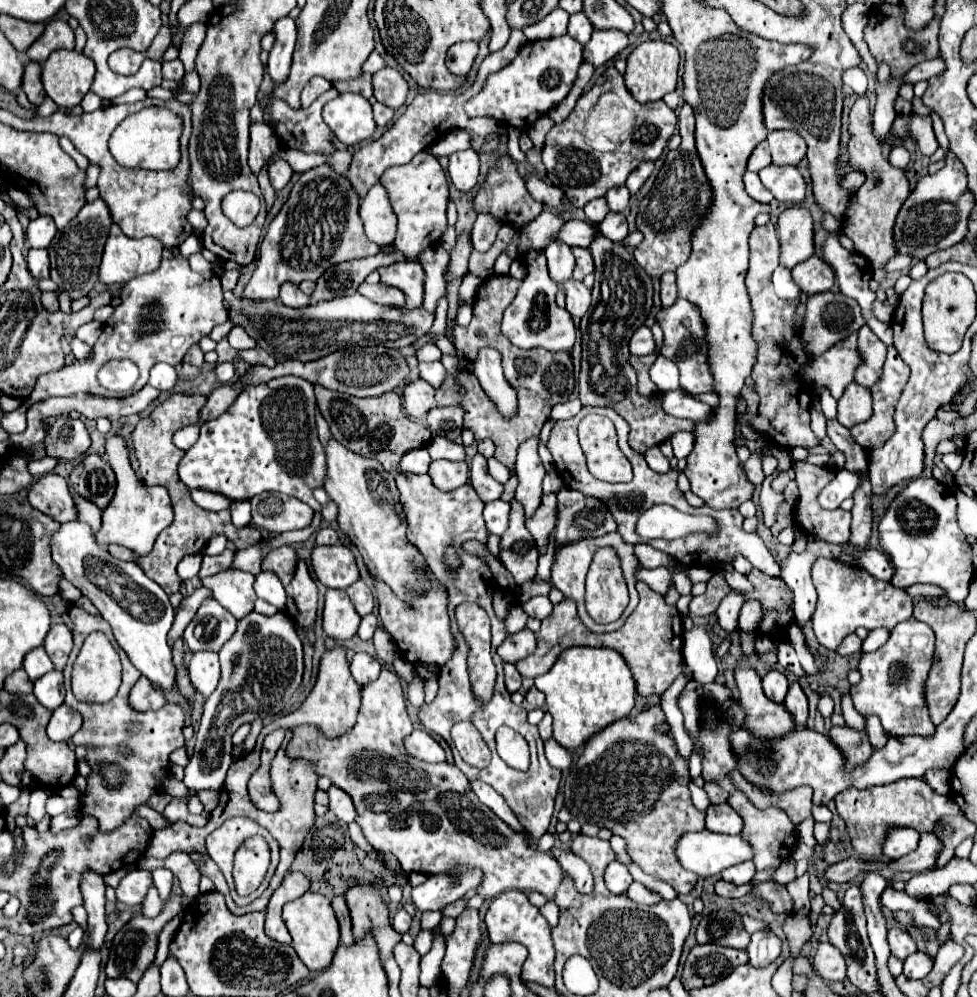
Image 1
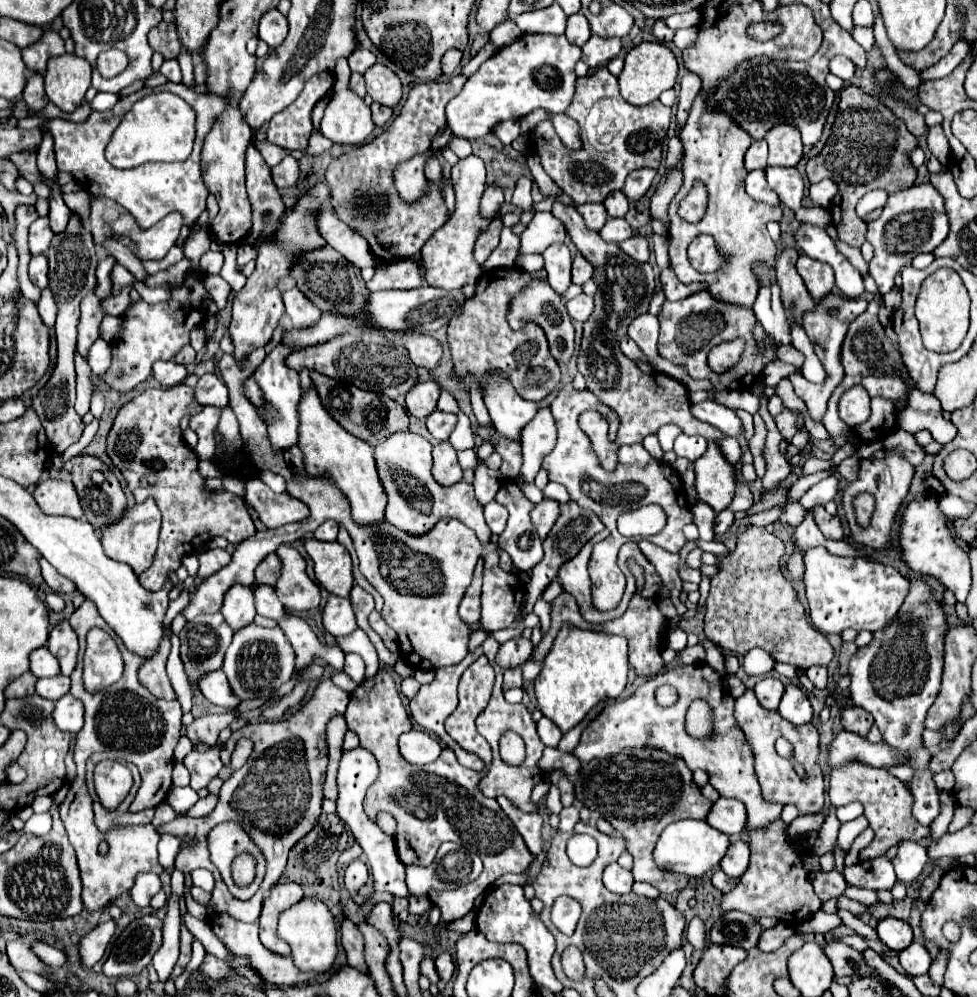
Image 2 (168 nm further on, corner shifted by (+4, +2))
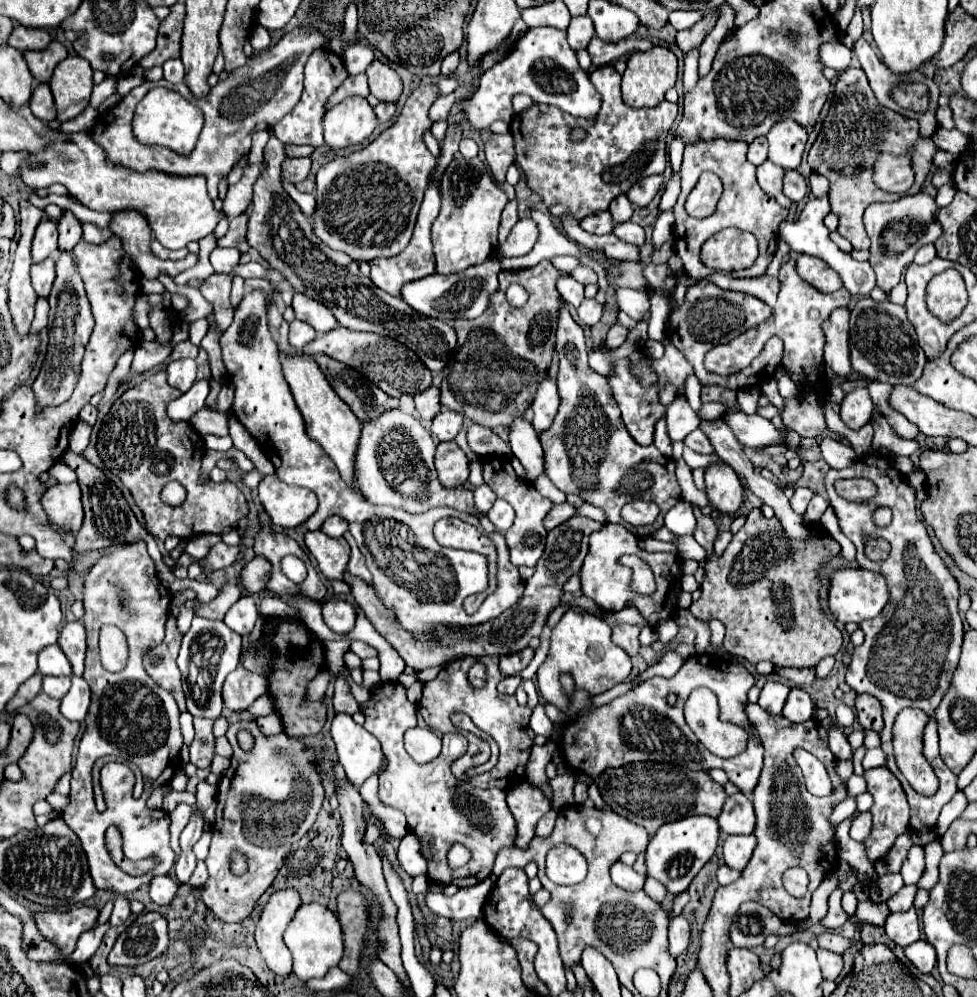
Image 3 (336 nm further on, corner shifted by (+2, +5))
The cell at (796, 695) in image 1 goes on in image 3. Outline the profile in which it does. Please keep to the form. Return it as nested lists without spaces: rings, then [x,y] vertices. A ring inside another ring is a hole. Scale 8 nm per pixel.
[[[793,687],[789,691],[789,697],[785,701],[783,707],[783,715],[791,721],[791,723],[805,723],[809,719],[813,719],[813,699],[807,691]]]

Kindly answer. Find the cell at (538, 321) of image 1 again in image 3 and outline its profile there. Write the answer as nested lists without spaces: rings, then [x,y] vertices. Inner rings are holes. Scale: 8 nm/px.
[[[565,303],[561,305],[561,311],[559,311],[555,349],[557,349],[557,355],[561,359],[559,361],[559,375],[557,375],[561,405],[559,405],[559,413],[555,415],[551,429],[539,435],[539,441],[541,441],[543,451],[545,451],[545,473],[547,473],[547,477],[555,483],[557,489],[561,489],[565,493],[575,493],[583,501],[603,509],[607,523],[621,523],[623,525],[619,511],[631,499],[657,503],[661,507],[661,513],[651,527],[631,527],[631,525],[627,525],[627,529],[633,531],[633,535],[639,535],[639,537],[647,537],[647,535],[655,533],[657,529],[663,527],[665,513],[679,501],[679,495],[681,495],[681,487],[679,487],[677,477],[675,477],[675,461],[671,457],[661,455],[655,445],[641,447],[631,439],[631,435],[627,433],[627,429],[621,421],[621,413],[619,413],[619,407],[617,407],[617,403],[611,395],[607,379],[603,375],[591,371],[589,365],[587,365],[583,327],[573,321],[569,307]]]

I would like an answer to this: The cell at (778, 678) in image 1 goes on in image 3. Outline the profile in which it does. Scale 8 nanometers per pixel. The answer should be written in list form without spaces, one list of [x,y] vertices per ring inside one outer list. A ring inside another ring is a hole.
[[[767,681],[761,689],[759,705],[769,713],[781,713],[783,703],[787,699],[787,693],[789,693],[787,685],[783,685],[779,681]]]

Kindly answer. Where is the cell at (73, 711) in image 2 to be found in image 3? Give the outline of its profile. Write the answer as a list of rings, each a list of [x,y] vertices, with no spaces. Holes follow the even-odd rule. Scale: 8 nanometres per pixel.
[[[73,677],[73,685],[69,693],[61,699],[61,713],[69,721],[81,723],[89,709],[89,685],[83,677]]]

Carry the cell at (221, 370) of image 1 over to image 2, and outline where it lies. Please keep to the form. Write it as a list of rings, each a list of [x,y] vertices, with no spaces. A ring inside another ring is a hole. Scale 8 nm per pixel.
[[[205,374],[199,378],[195,386],[195,400],[201,406],[211,404],[217,408],[225,408],[227,406],[227,386],[217,374]]]

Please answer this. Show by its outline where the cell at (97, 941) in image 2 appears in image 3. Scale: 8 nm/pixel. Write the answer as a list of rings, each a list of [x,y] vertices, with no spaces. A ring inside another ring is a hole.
[[[117,897],[117,899],[115,899],[113,913],[111,913],[111,919],[109,919],[109,927],[119,927],[119,925],[123,925],[129,915],[131,915],[131,911],[129,911],[127,899],[125,899],[125,897]]]

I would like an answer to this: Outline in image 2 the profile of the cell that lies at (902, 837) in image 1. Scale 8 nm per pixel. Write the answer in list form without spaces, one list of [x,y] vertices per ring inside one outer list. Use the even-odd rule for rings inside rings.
[[[903,840],[899,844],[897,856],[893,858],[897,880],[905,882],[905,884],[913,882],[921,874],[921,870],[925,868],[927,862],[929,862],[929,856],[927,856],[925,846],[911,842],[911,840]]]

